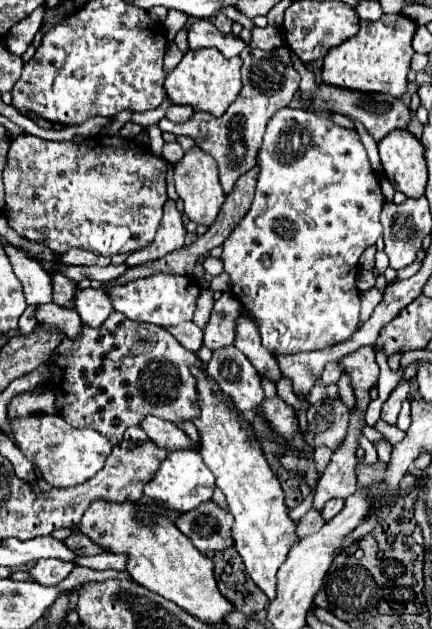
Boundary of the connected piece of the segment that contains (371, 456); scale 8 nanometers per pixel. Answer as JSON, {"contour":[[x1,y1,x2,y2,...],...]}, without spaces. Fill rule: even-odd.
{"contour":[[365,434,359,436,359,446,365,450,365,462,367,464,373,464,377,462,377,452,375,452,375,446,365,438]]}

